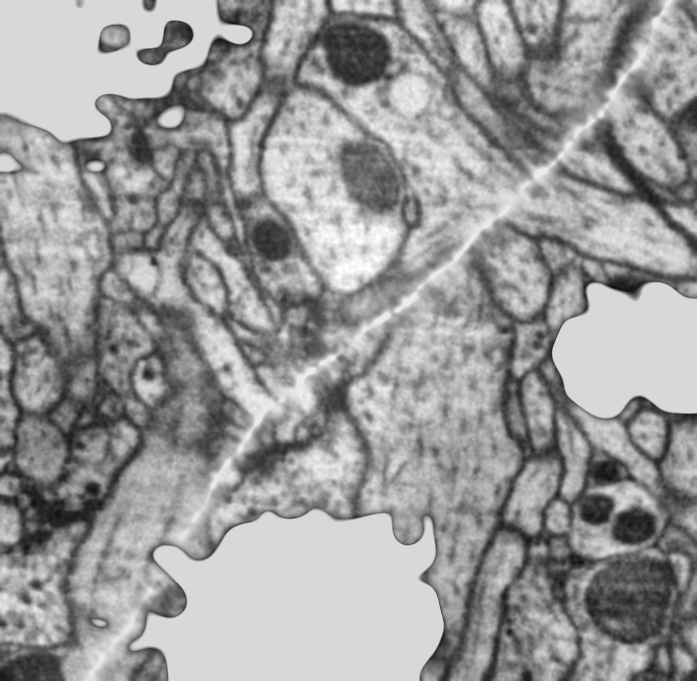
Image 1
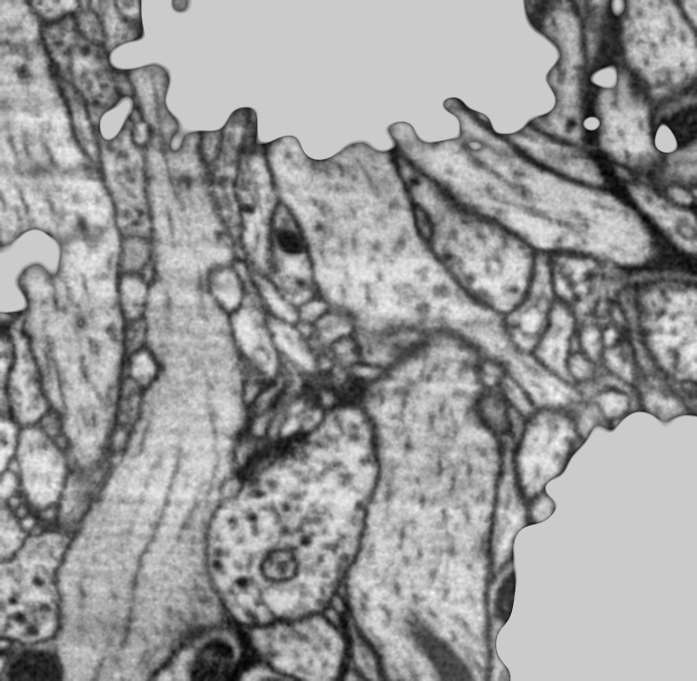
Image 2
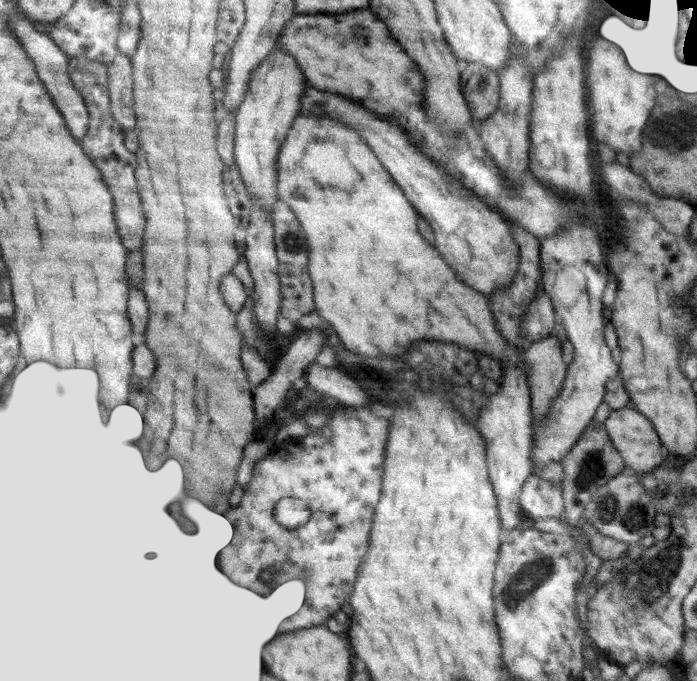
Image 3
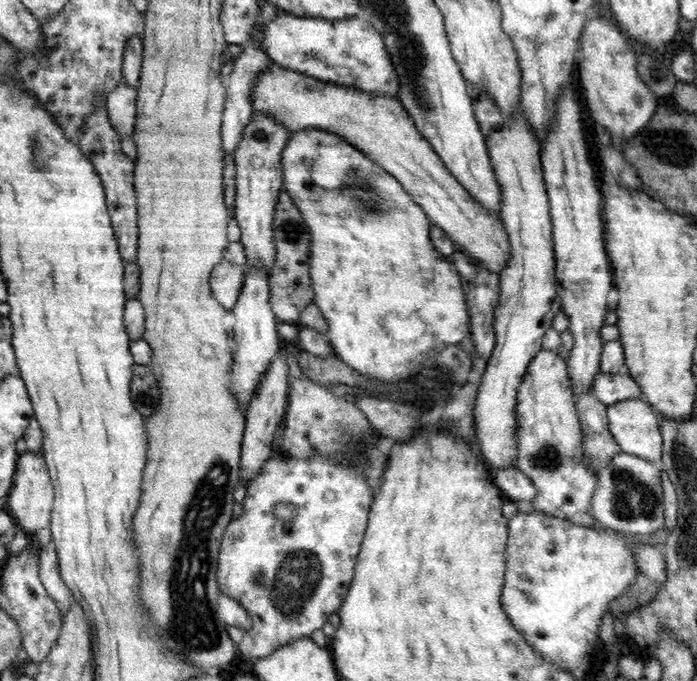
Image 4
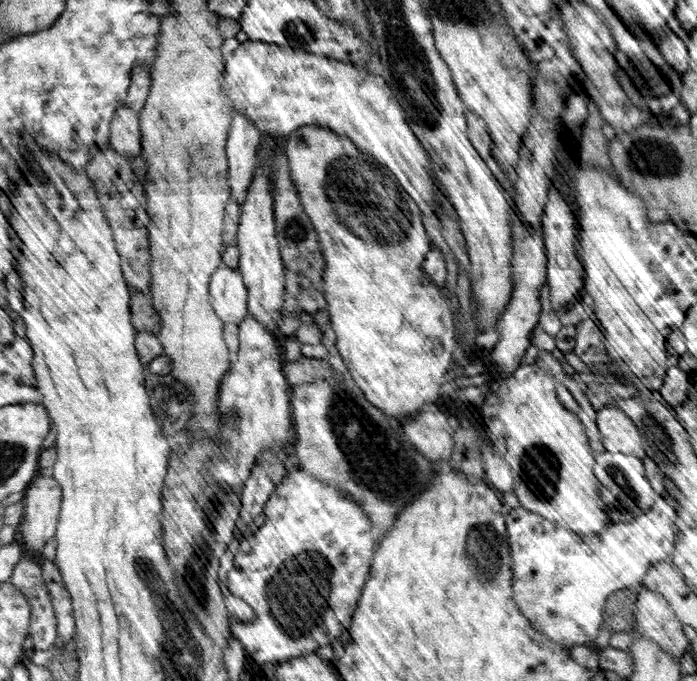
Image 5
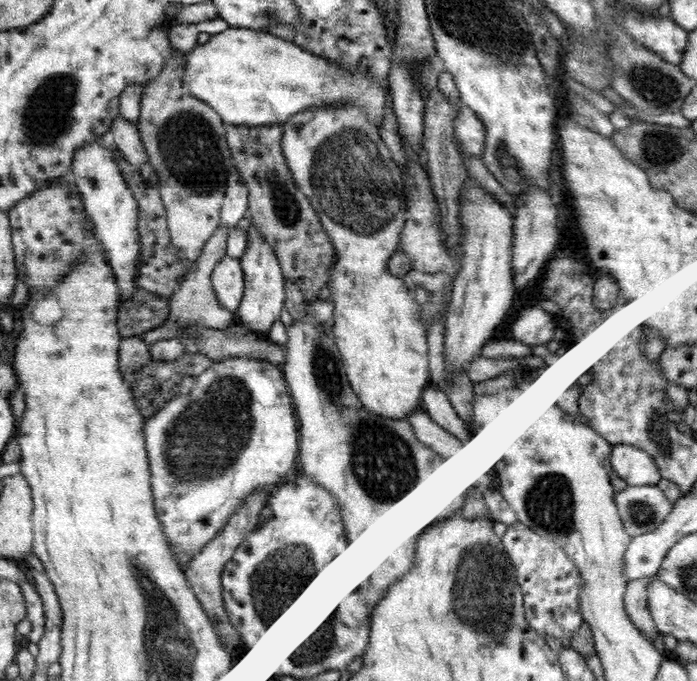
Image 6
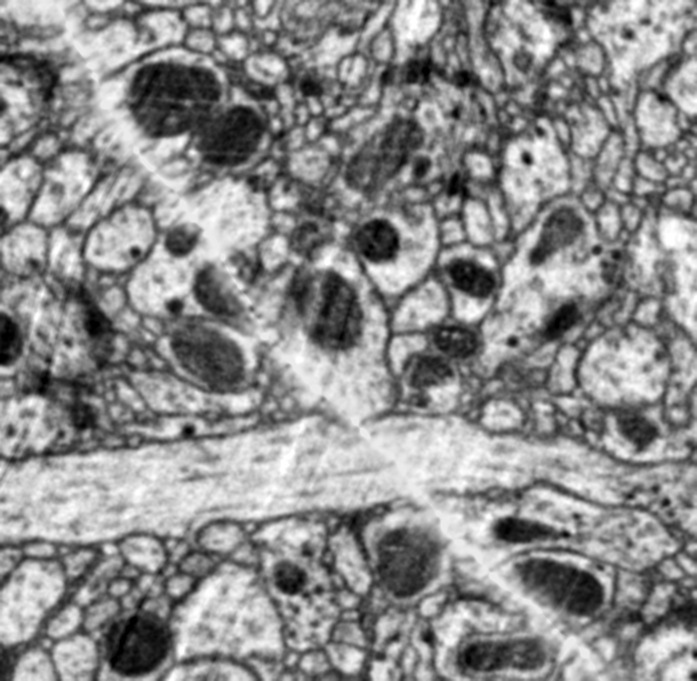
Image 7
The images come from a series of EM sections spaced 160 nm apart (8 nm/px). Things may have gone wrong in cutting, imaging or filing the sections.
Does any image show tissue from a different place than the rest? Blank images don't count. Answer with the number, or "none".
7

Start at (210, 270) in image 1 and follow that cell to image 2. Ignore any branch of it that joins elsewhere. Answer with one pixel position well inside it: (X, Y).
(227, 287)

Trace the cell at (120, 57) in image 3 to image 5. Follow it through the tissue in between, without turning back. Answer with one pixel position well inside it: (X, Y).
(127, 136)

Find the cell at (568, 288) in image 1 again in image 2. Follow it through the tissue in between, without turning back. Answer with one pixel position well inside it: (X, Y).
(552, 352)

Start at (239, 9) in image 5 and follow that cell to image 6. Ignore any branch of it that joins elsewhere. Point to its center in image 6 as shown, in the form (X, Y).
(31, 97)

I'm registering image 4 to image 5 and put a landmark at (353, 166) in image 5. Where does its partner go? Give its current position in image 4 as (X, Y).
(356, 165)

